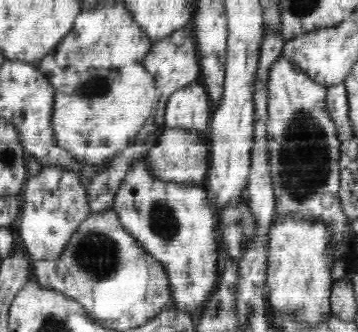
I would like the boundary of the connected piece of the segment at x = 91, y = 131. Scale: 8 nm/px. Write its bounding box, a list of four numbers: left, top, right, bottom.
[48,64,157,164]

